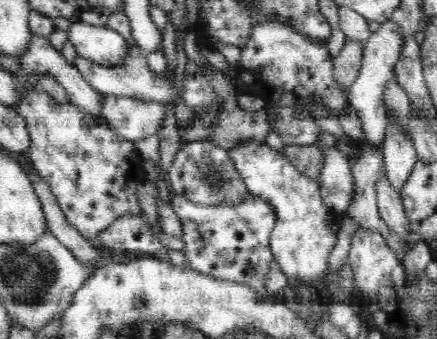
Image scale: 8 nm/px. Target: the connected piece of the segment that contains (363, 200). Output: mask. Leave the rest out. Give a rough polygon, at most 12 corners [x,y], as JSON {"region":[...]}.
{"region":[[384,143],[351,167],[354,200],[346,213],[378,230],[403,264],[406,252],[381,219],[376,184],[386,172]]}

